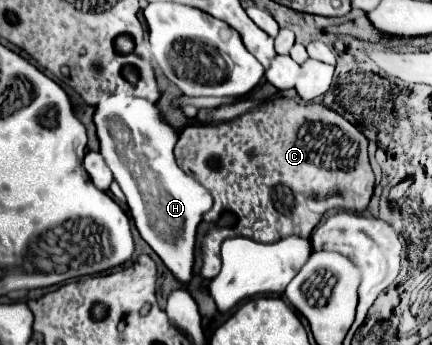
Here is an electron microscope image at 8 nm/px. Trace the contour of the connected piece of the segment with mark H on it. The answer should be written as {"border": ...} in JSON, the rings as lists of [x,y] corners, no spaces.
{"border":[[[112,94],[100,98],[94,108],[92,120],[100,140],[100,154],[126,196],[140,236],[160,256],[174,278],[188,284],[194,270],[196,230],[202,214],[212,208],[212,196],[176,164],[172,150],[180,132],[162,114],[112,114]]]}

